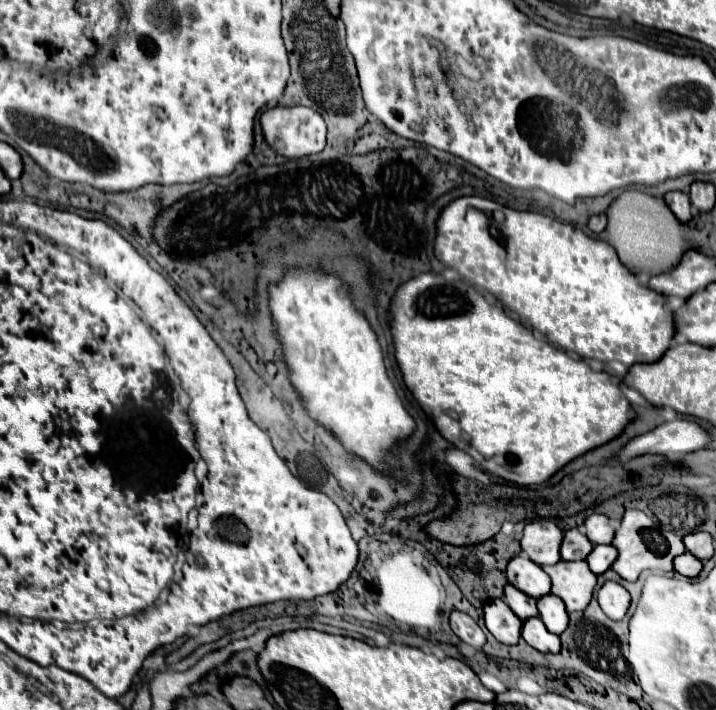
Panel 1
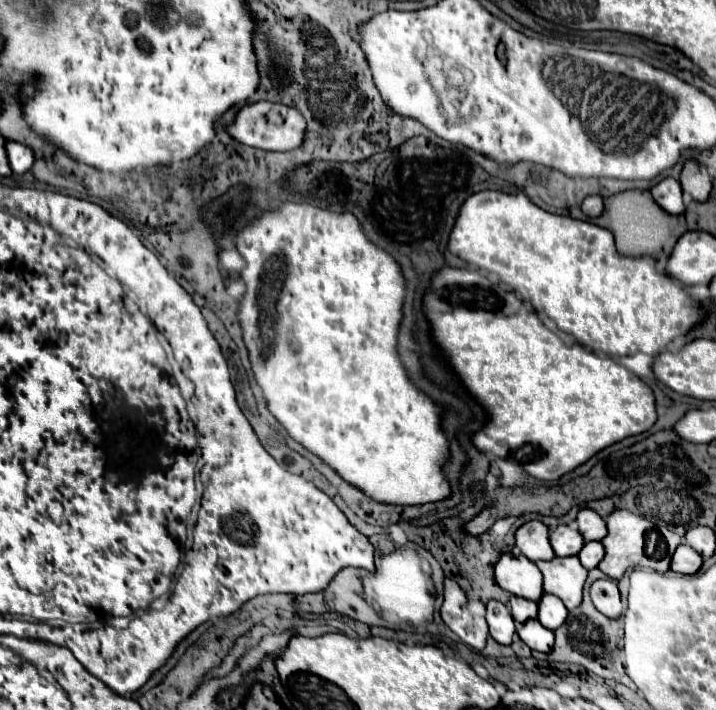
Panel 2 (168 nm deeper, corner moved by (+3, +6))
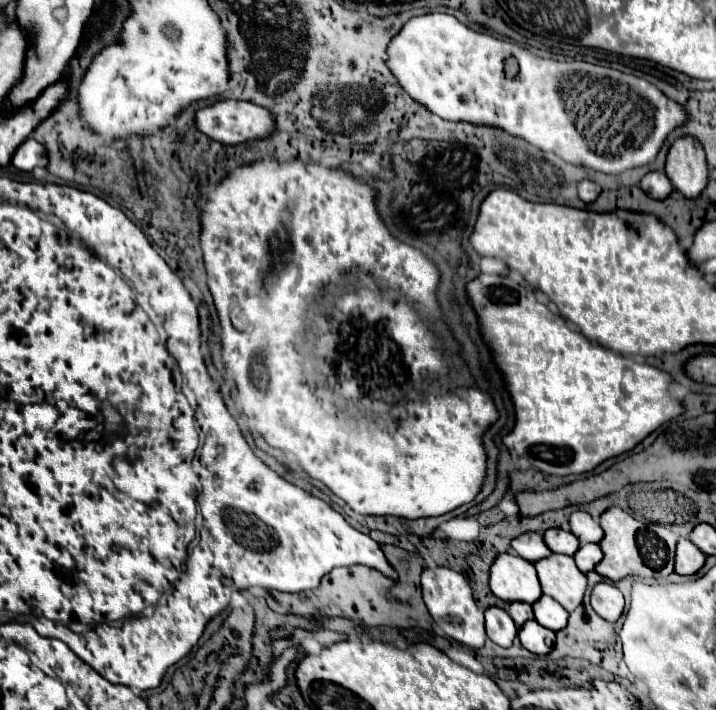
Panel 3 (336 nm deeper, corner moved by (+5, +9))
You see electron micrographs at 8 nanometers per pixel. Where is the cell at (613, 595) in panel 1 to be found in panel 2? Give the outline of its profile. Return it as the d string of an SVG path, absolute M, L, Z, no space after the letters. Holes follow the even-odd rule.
M597 580L591 584L591 600L595 608L607 618L619 618L623 612L619 588L615 580Z

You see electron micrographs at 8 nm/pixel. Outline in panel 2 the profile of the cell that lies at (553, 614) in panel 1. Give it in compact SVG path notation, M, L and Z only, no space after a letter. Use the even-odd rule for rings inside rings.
M543 594L539 600L537 620L549 630L557 630L565 622L565 618L567 618L567 608L563 606L563 602L557 596Z

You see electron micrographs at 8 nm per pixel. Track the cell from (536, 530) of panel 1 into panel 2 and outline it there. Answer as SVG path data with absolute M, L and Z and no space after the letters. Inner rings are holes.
M531 520L527 524L523 524L517 534L517 548L523 556L527 556L531 562L539 562L539 560L551 560L553 548L549 544L549 530L543 522L539 520Z

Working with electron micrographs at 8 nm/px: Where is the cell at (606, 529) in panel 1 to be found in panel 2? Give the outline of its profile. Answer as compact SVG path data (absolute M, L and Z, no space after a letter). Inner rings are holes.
M589 508L579 510L579 514L577 514L577 530L579 530L579 534L583 536L585 542L603 540L607 536L605 520L597 512L593 512Z

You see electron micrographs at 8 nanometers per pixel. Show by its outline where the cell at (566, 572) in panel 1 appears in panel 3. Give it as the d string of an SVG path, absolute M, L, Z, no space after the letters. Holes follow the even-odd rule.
M551 555L535 563L541 589L545 595L557 599L569 613L583 601L587 577L577 569L573 557Z

